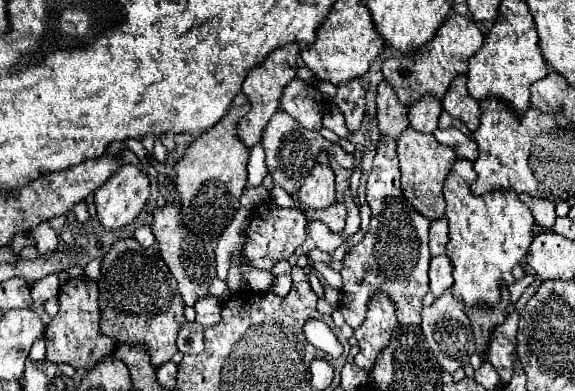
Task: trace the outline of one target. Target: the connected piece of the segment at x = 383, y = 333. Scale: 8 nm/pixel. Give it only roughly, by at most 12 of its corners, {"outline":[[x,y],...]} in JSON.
{"outline":[[375,293],[355,365],[369,373],[387,347],[397,319],[391,299]]}

